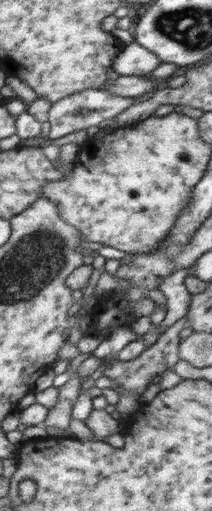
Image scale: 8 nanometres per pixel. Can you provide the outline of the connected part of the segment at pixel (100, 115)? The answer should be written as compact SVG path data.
M88 88L79 91L49 105L49 136L65 136L74 130L86 130L89 126L95 126L102 120L123 112L131 104L131 98L111 96L103 89Z

